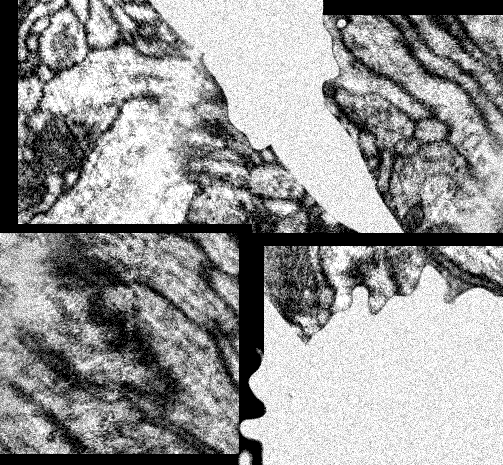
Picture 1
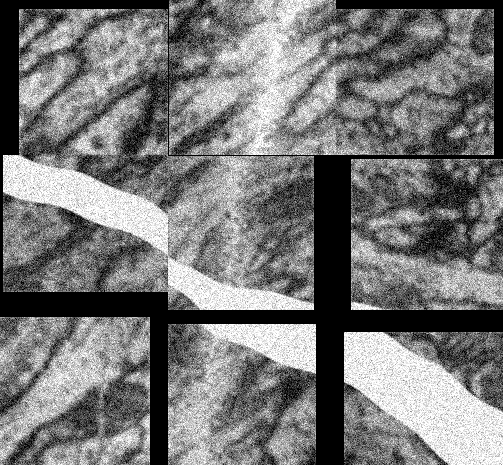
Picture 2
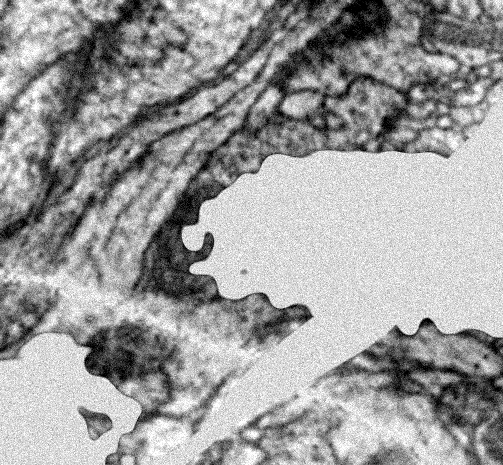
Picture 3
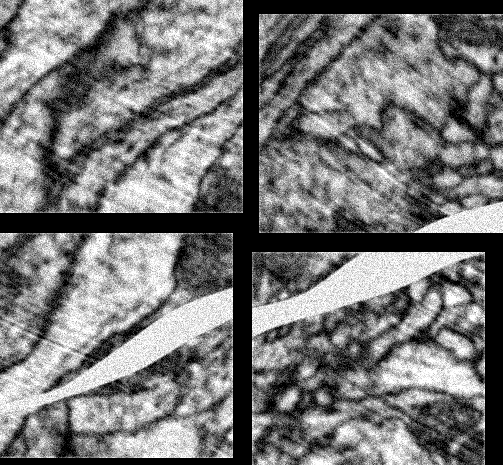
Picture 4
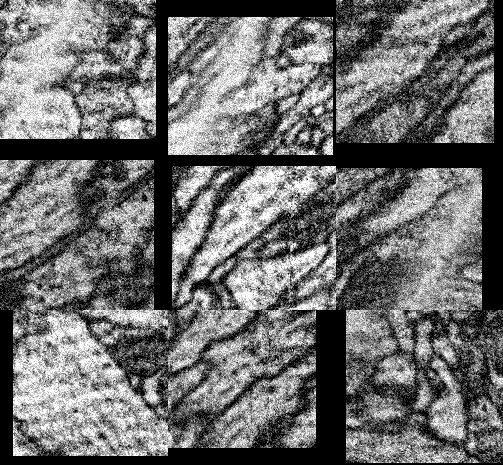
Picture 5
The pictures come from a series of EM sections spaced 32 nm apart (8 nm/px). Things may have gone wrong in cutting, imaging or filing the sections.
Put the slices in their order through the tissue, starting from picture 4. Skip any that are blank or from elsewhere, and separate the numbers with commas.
4, 3, 2, 1, 5

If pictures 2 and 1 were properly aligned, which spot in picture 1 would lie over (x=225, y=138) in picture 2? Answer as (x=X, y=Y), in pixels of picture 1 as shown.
(x=19, y=364)

